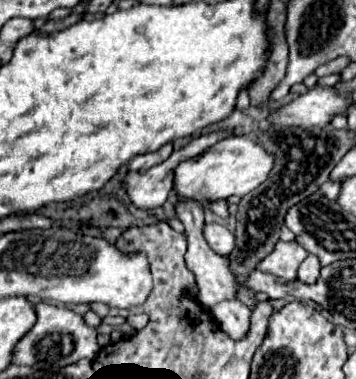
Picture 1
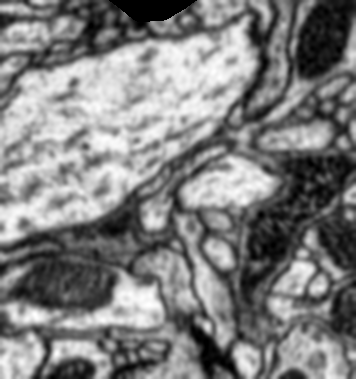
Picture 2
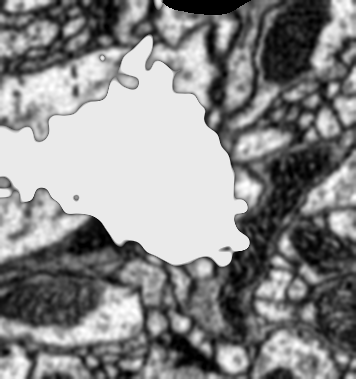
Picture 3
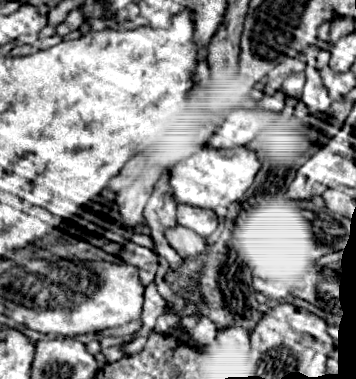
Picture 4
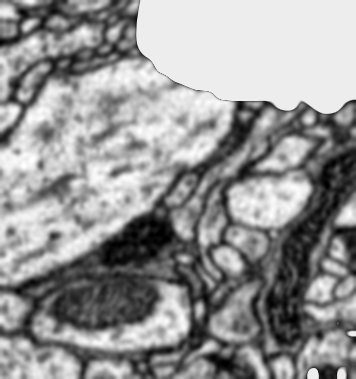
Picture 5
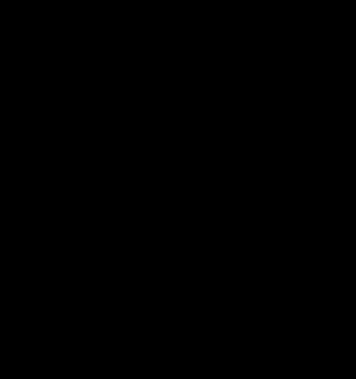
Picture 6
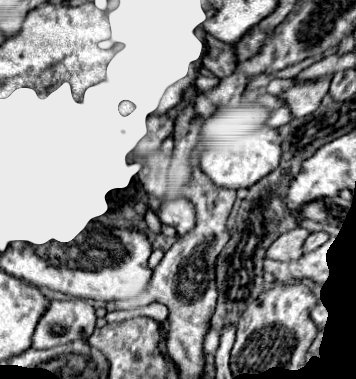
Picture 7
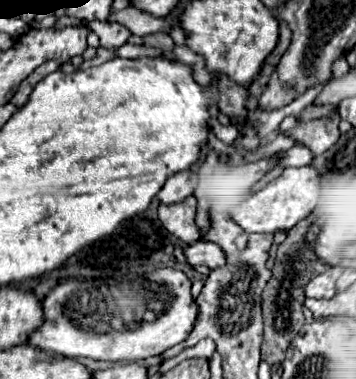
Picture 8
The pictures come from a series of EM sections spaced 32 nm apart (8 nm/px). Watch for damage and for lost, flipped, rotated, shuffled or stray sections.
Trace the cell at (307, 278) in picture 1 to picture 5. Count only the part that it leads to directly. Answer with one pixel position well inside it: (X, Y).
(346, 286)

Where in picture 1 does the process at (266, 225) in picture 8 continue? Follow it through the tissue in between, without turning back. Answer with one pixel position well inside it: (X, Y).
(233, 166)

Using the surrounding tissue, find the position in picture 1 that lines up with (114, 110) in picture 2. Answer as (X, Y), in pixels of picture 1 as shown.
(110, 80)

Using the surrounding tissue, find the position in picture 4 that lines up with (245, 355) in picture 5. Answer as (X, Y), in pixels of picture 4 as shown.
(199, 333)

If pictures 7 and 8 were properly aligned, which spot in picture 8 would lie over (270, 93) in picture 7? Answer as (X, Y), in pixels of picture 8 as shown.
(286, 130)

